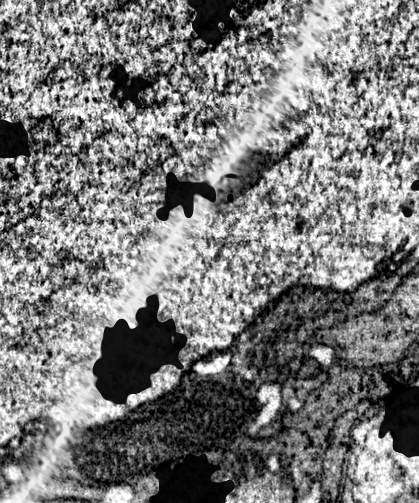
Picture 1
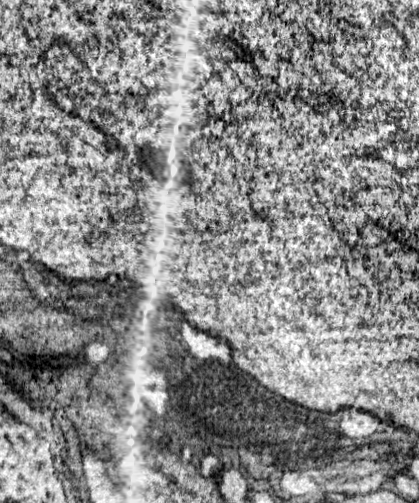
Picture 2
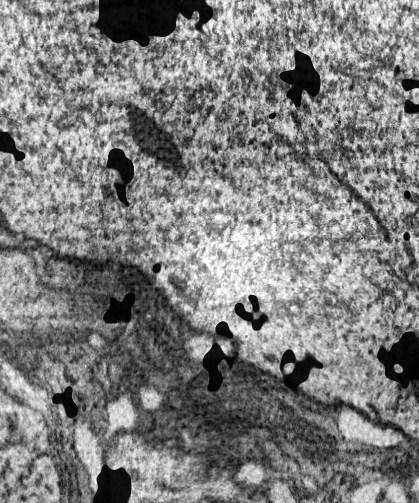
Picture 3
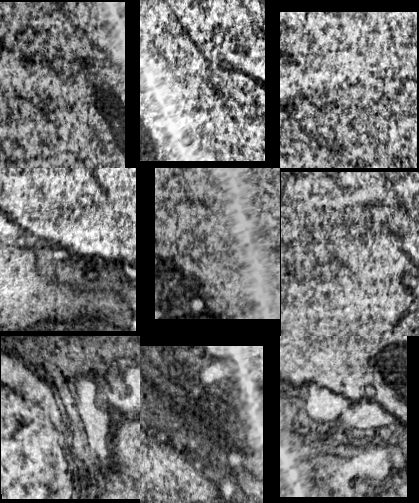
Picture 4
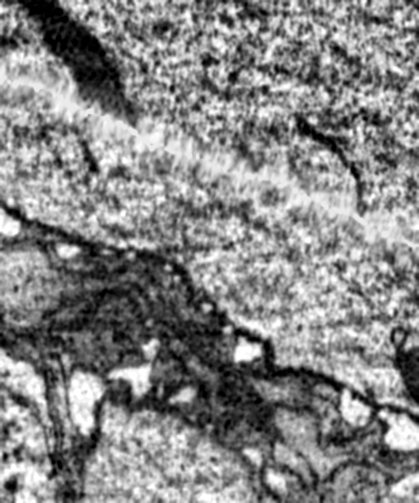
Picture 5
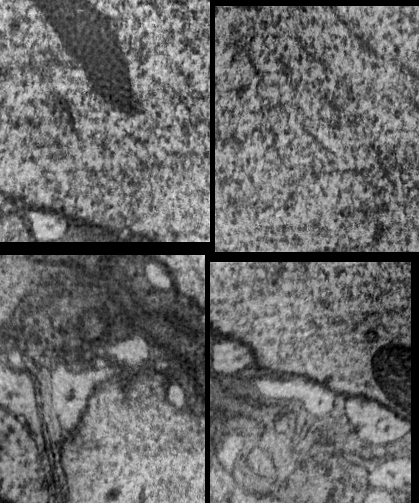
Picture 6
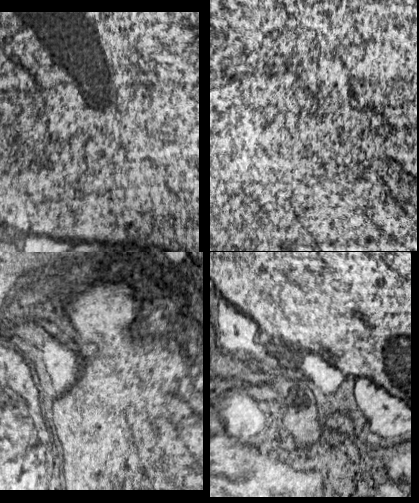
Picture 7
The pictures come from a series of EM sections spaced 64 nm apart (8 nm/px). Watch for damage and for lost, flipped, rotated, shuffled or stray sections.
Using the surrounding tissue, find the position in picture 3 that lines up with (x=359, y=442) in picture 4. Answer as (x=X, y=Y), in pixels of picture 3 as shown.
(x=383, y=464)

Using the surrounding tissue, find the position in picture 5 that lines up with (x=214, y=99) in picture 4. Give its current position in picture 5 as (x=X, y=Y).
(x=228, y=109)

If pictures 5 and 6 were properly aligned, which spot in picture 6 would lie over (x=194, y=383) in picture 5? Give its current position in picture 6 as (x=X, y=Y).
(x=176, y=383)

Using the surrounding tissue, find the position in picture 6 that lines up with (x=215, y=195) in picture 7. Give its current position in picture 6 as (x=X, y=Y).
(x=227, y=211)

